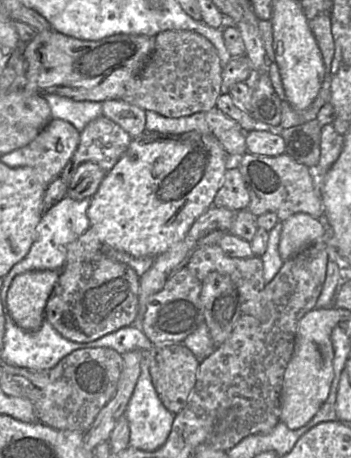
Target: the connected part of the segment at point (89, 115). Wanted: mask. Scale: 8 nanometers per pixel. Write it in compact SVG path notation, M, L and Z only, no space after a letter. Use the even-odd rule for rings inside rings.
M56 94L43 96L48 102L53 119L71 123L79 132L92 120L102 116L102 102L75 101Z

